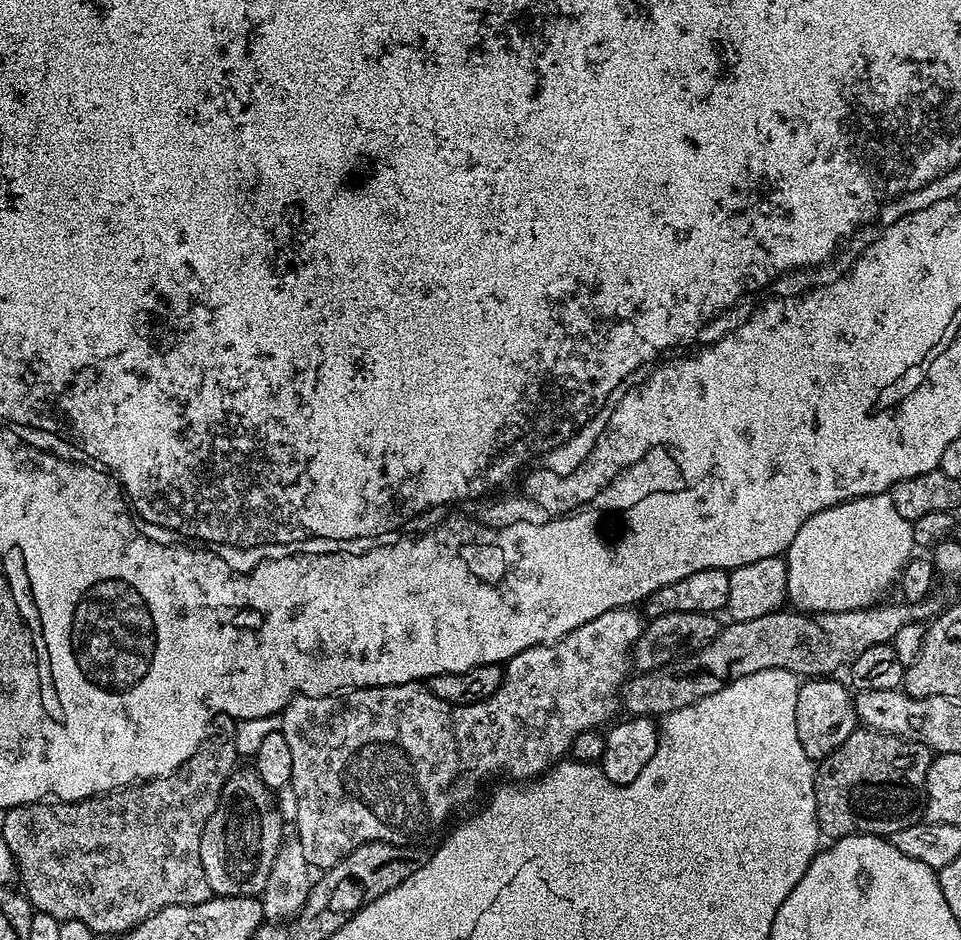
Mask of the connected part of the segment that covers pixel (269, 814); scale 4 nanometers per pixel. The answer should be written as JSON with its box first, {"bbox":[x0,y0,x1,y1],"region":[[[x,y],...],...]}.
{"bbox":[202,770,285,897],"region":[[[237,770],[222,786],[222,794],[218,798],[218,806],[214,814],[210,814],[210,822],[206,822],[206,830],[202,830],[202,870],[206,870],[206,882],[210,882],[213,896],[255,896],[259,897],[266,886],[266,878],[270,878],[270,866],[274,866],[274,858],[278,854],[285,839],[284,820],[280,817],[280,808],[276,805],[273,789],[268,788],[262,778],[254,770]]]}

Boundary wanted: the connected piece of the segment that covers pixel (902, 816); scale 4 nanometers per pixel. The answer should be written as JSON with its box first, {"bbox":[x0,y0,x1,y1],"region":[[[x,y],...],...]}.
{"bbox":[816,727,934,838],"region":[[[857,727],[856,731],[826,759],[816,764],[816,817],[825,837],[882,836],[891,838],[898,830],[914,826],[924,820],[924,787],[926,774],[934,753],[925,744],[907,740],[894,734],[876,732],[872,728]]]}

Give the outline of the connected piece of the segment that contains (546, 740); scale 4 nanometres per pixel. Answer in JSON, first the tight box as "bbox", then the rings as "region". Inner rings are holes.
{"bbox":[280,607,645,870],"region":[[[635,607],[606,610],[606,614],[598,614],[598,618],[578,626],[571,634],[564,636],[555,644],[539,644],[530,650],[522,650],[522,654],[507,660],[503,665],[504,683],[501,684],[499,690],[490,698],[473,704],[442,702],[442,698],[434,698],[432,691],[420,682],[381,688],[354,688],[335,696],[295,696],[284,708],[282,713],[284,721],[280,731],[284,733],[286,743],[290,746],[290,759],[294,761],[290,785],[290,793],[292,792],[293,798],[296,799],[294,836],[302,842],[302,854],[306,862],[313,869],[327,870],[342,858],[349,856],[358,846],[375,840],[387,844],[411,845],[419,841],[416,840],[419,836],[424,836],[427,832],[438,831],[447,822],[448,815],[459,804],[466,803],[479,790],[483,780],[488,780],[491,776],[498,775],[499,772],[505,772],[508,778],[516,782],[527,782],[535,777],[543,776],[552,765],[560,763],[571,753],[572,743],[574,738],[578,738],[578,734],[603,729],[609,722],[617,719],[616,711],[619,713],[622,708],[619,701],[620,689],[623,688],[624,681],[630,672],[630,653],[640,635],[644,633],[645,627],[645,621]]]}

